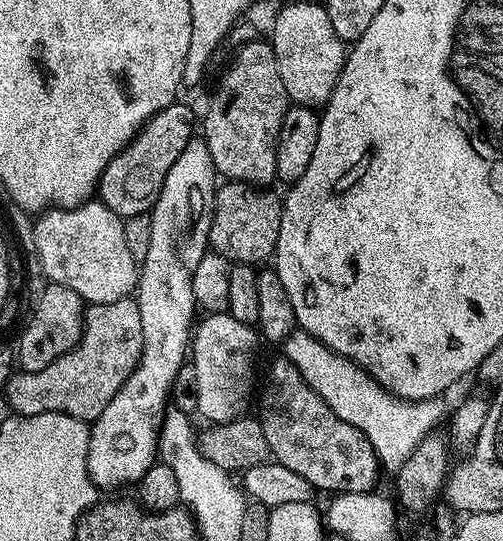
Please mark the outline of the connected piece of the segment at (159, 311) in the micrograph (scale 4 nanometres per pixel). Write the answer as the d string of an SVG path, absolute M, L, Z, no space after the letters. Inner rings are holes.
M194 137L186 145L186 149L182 149L182 153L178 153L178 161L174 161L174 165L170 165L170 173L166 173L166 181L162 185L162 189L158 193L156 203L153 205L150 216L150 249L147 250L146 257L138 267L138 286L134 292L136 304L140 307L142 313L142 353L138 365L134 369L134 373L130 373L130 377L126 377L126 381L122 385L122 389L118 389L118 393L114 393L114 397L110 401L110 405L106 405L106 409L102 409L102 413L98 418L91 420L90 430L88 433L88 456L86 457L86 465L88 466L88 476L96 482L97 488L112 491L115 487L124 487L127 483L132 485L139 484L140 479L146 473L146 469L150 469L153 463L158 459L158 442L162 437L160 426L164 423L164 406L167 408L170 403L172 394L172 386L174 385L174 377L178 377L178 369L182 369L182 365L190 355L190 340L194 334L194 318L192 314L197 314L198 308L196 298L194 297L194 289L192 288L192 278L194 277L194 269L198 267L198 261L202 259L205 251L209 250L208 230L212 224L212 210L216 207L216 189L218 186L218 172L214 161L210 157L210 149L207 142L203 138Z

